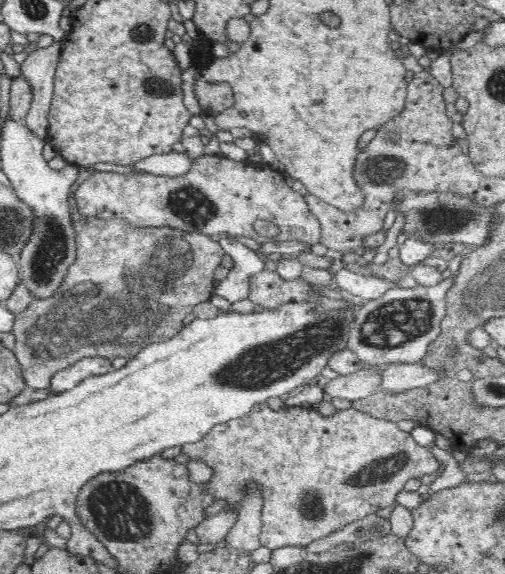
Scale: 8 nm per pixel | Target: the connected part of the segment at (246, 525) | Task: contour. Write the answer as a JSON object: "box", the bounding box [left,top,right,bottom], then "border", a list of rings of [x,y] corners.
{"box":[224,489,263,551],"border":[[[252,489],[252,493],[242,499],[240,513],[224,537],[228,548],[250,551],[261,545],[259,535],[263,522],[260,519],[260,507],[262,507],[262,497],[256,489]]]}

